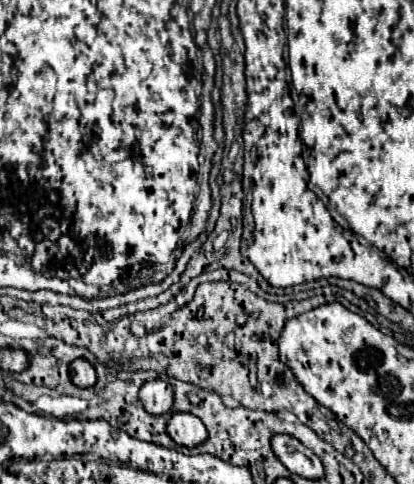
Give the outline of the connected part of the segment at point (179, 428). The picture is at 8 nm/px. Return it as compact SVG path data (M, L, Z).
M175 412L167 424L167 434L175 444L185 448L195 448L207 440L205 424L189 412Z

